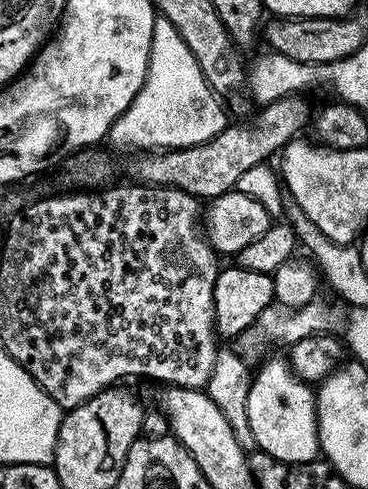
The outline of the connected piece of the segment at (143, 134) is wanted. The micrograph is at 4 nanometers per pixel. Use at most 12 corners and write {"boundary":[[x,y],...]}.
{"boundary":[[154,17],[145,83],[107,135],[177,150],[227,125],[171,21]]}

